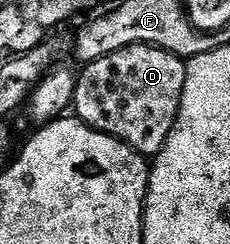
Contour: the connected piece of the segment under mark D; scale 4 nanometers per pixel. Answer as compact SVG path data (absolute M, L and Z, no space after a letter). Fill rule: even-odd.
M133 45L117 53L109 53L97 61L86 64L75 80L74 114L82 123L120 139L144 157L154 157L165 145L181 105L181 93L185 89L187 64L173 53L149 45Z

